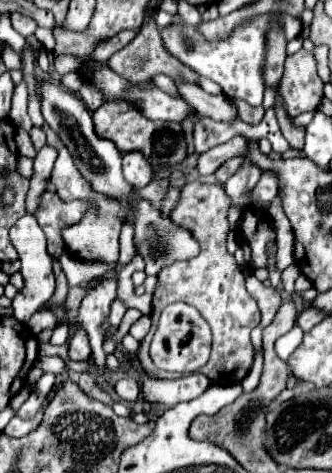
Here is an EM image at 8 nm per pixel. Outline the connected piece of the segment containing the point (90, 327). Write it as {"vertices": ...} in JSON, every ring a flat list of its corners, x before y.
{"vertices":[[116,277,104,279,98,287,90,289,78,307,78,317,74,321,76,327,86,329,90,337,92,357,98,367,106,365,106,353,102,351,102,341,110,327,108,313,110,313,110,303,116,299,116,291,118,291]]}

